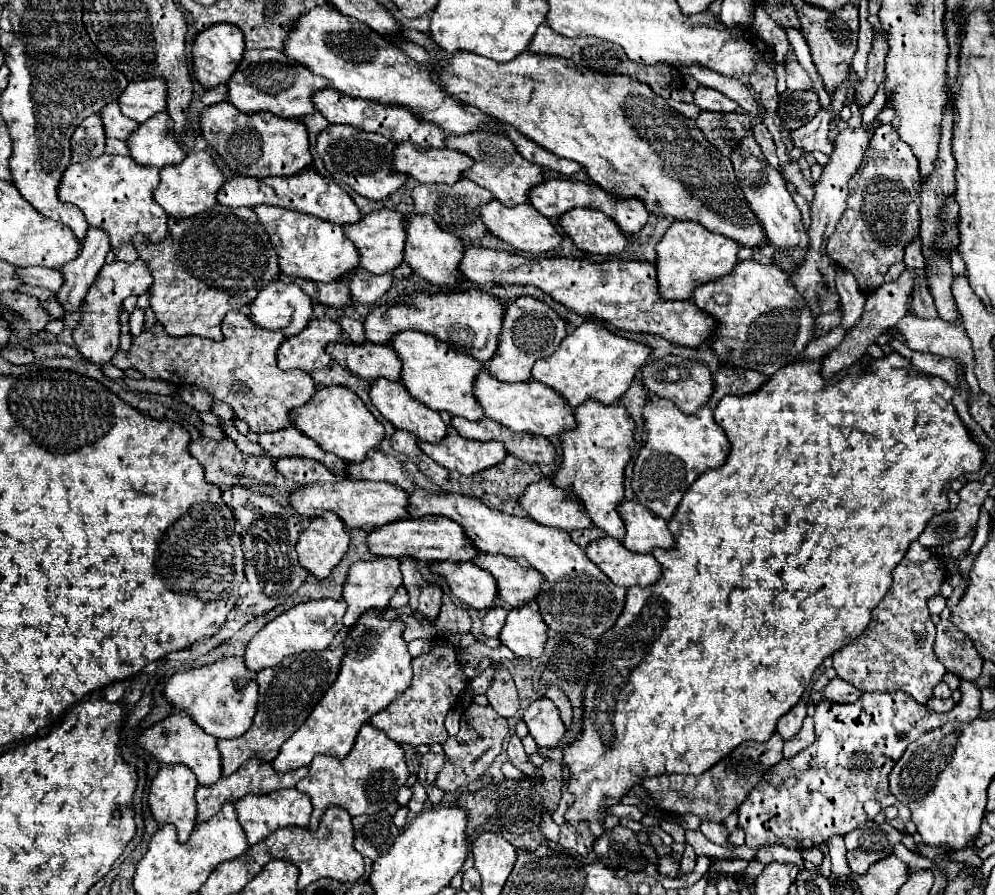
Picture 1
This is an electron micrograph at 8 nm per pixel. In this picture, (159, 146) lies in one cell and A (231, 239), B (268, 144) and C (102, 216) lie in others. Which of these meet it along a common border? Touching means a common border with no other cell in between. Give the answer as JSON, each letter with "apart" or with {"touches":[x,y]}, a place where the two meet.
{"A":"apart","B":"apart","C":{"touches":[143,164]}}

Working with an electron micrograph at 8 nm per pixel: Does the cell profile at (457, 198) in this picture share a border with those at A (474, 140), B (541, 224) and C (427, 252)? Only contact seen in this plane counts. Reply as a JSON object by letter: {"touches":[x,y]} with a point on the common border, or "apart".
{"A":{"touches":[479,185]},"B":{"touches":[479,214]},"C":{"touches":[440,226]}}

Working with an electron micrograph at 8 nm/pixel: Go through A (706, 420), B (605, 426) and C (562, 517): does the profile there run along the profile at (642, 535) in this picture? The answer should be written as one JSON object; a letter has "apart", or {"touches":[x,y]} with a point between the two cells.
{"A":{"touches":[651,510]},"B":{"touches":[621,518]},"C":"apart"}

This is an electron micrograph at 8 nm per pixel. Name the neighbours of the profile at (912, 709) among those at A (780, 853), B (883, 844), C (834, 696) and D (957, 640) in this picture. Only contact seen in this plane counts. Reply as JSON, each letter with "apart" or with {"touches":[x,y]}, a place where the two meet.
{"A":{"touches":[779,844]},"B":{"touches":[855,828]},"C":{"touches":[839,702]},"D":{"touches":[968,680]}}

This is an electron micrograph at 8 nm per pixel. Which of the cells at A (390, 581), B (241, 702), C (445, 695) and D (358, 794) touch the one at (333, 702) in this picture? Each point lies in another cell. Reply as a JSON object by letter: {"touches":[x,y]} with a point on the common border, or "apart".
{"A":{"touches":[363,614]},"B":"apart","C":{"touches":[399,694]},"D":{"touches":[348,753]}}

